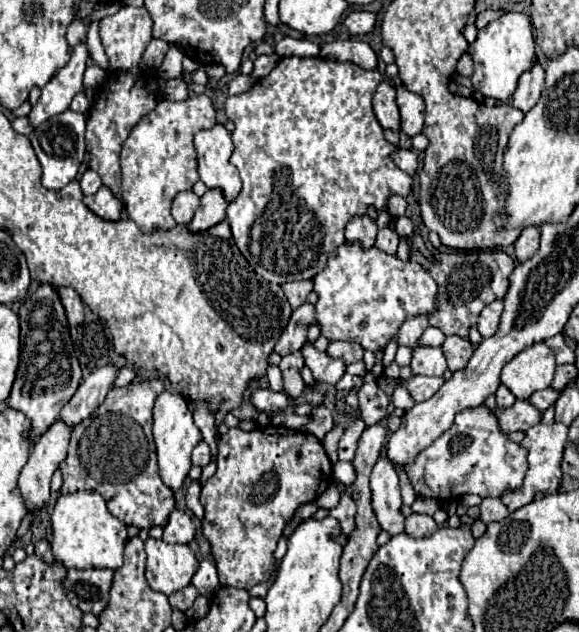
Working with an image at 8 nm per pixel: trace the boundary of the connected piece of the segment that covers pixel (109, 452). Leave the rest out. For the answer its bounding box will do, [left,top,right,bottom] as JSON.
[59,378,175,530]

